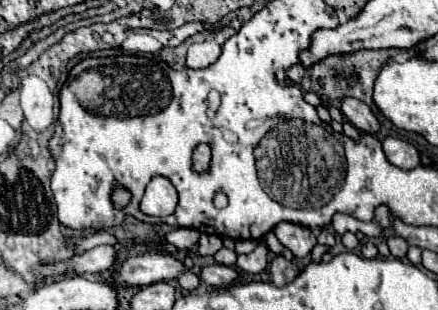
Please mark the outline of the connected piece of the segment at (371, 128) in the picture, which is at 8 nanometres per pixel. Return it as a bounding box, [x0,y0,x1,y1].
[341,98,381,134]

